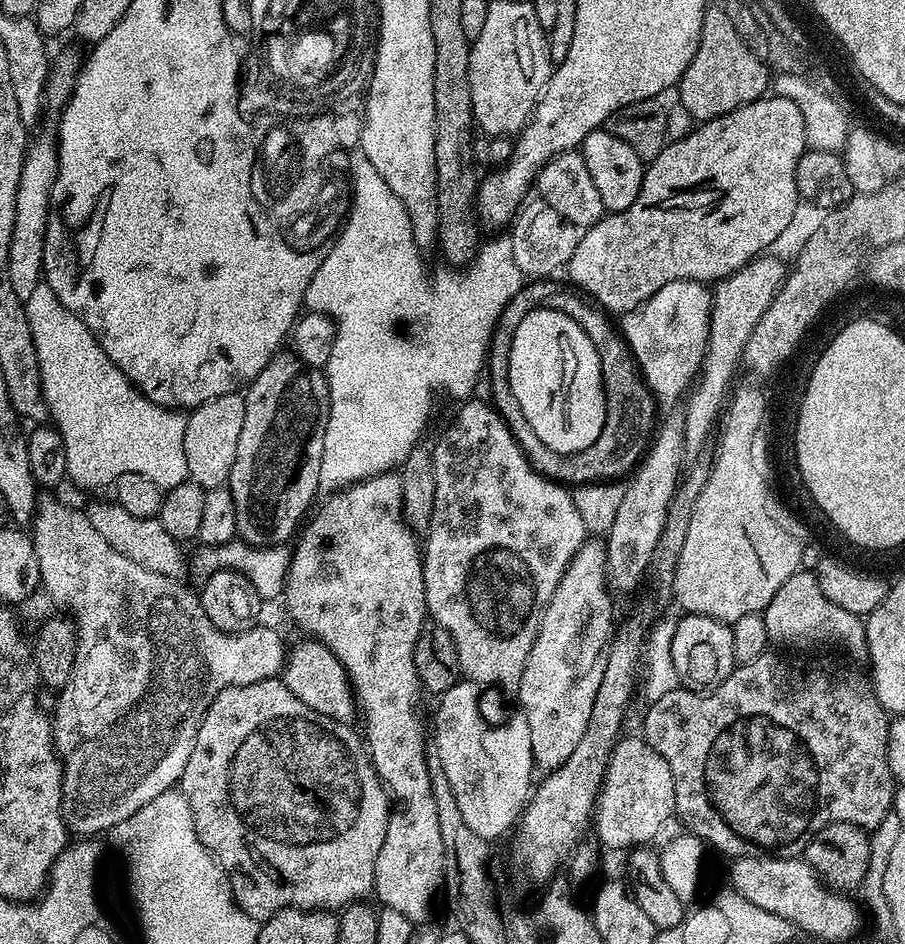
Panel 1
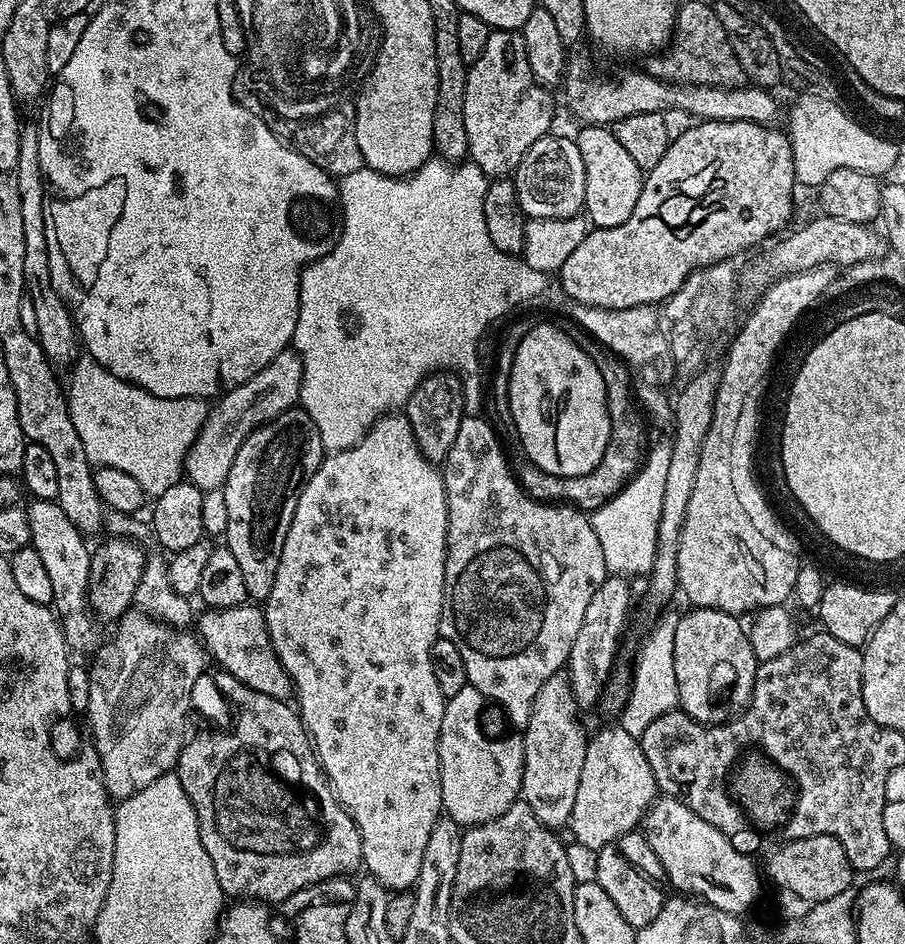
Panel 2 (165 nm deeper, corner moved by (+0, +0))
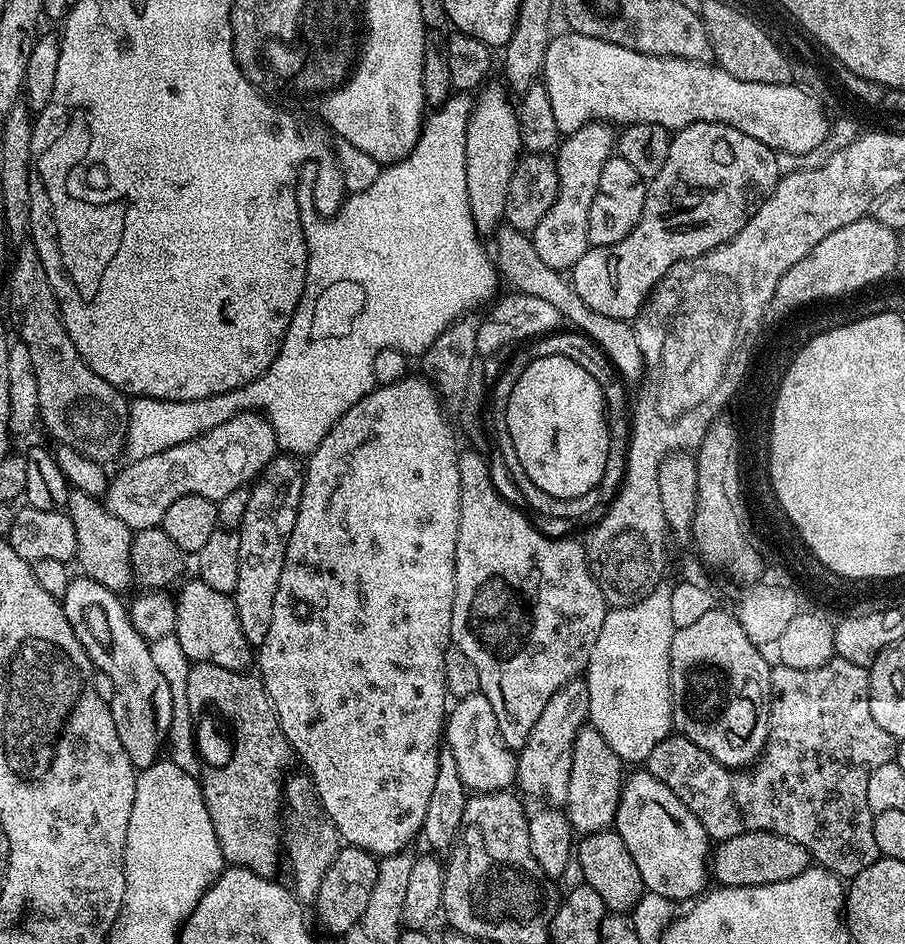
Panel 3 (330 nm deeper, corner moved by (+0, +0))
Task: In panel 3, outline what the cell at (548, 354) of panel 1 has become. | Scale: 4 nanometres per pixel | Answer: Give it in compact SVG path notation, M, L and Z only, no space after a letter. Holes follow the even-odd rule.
M559 354L532 360L530 366L522 370L522 378L514 382L504 417L510 440L514 442L514 454L538 490L554 499L576 499L589 494L600 484L606 468L609 442L604 395L598 382L594 382L594 378L590 378L576 360Z

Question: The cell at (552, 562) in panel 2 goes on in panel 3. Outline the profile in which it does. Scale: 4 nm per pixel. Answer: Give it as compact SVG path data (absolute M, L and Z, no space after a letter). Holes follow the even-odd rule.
M460 452L458 462L458 478L460 479L460 521L458 522L458 546L456 547L456 581L454 582L454 606L450 618L450 630L452 631L451 643L462 654L466 654L470 661L474 662L478 670L480 692L490 702L494 710L494 718L498 718L498 730L502 734L502 742L513 750L519 750L526 746L526 738L530 738L530 730L534 730L534 722L542 714L546 702L554 698L554 694L566 682L577 679L587 669L590 650L594 650L594 642L598 642L598 630L602 630L602 622L606 618L610 605L604 601L602 590L598 582L592 577L592 571L588 565L588 550L583 543L576 540L551 540L543 536L518 509L512 504L507 504L500 497L496 484L492 481L492 472L488 464L476 452Z

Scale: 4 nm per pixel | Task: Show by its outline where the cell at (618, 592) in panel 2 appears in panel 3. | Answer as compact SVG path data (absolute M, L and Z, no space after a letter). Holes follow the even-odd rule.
M584 678L566 682L566 686L557 690L554 698L546 702L538 722L534 722L534 730L530 730L530 738L526 738L526 746L519 749L516 757L515 783L518 788L520 784L519 791L525 797L541 796L549 805L567 805L572 750L581 728L589 723L589 710L590 694L587 679Z

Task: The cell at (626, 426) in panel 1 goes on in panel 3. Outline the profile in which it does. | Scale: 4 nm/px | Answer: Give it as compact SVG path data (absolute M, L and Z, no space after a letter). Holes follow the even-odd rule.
M557 330L551 333L550 338L537 338L527 346L521 347L521 352L513 351L507 364L504 365L504 373L491 385L490 392L490 420L492 422L492 430L494 432L494 440L498 448L498 452L504 459L504 466L510 474L510 478L515 488L528 500L529 504L536 510L540 510L541 514L550 518L558 518L560 520L578 520L590 515L594 510L603 509L612 503L613 497L618 491L618 487L623 483L625 470L628 464L628 442L630 439L630 396L628 400L628 392L625 381L622 379L616 367L609 362L607 354L602 351L598 344L595 344L589 336L585 336L579 330ZM559 353L561 356L576 360L578 366L582 366L582 370L586 370L586 374L590 374L590 378L594 378L594 382L598 382L598 386L604 395L604 407L608 418L608 450L606 458L606 468L600 479L600 484L590 491L589 494L582 495L576 499L554 499L545 492L538 490L530 478L526 475L526 470L522 467L522 462L518 461L517 455L514 454L514 442L510 440L508 427L506 426L506 406L510 394L514 390L514 382L518 382L518 378L522 378L522 370L526 370L526 366L530 366L532 360L537 360L543 356L555 356Z

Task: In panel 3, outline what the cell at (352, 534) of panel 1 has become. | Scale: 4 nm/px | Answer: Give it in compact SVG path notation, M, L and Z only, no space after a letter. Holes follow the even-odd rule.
M409 374L403 380L393 384L381 384L373 387L372 391L366 393L322 438L322 442L307 457L304 469L304 489L302 490L302 502L298 510L298 518L294 522L294 530L288 539L286 546L286 558L282 566L282 578L278 578L278 590L274 594L274 614L270 614L270 631L266 634L266 642L258 646L258 675L264 681L264 688L268 692L270 702L278 714L280 729L285 738L288 739L289 746L297 757L304 759L307 775L312 777L312 787L316 790L316 798L320 802L332 825L336 827L336 832L340 835L341 841L345 845L353 848L366 850L374 857L390 856L405 851L409 847L408 843L412 839L421 835L424 819L426 818L426 806L430 806L430 793L434 790L434 781L438 775L438 754L442 747L442 737L446 732L446 693L444 686L444 659L450 647L452 631L450 630L450 618L452 617L452 607L454 606L454 582L456 581L456 547L458 546L458 522L460 521L460 479L458 478L458 462L460 452L456 448L456 436L452 433L452 428L448 425L448 420L444 417L444 412L440 409L442 405L441 397L435 388L428 383L423 375Z

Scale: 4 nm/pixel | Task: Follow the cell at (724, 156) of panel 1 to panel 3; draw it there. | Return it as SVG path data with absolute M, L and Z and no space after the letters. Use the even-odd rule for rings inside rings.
M698 122L679 129L672 136L666 166L658 170L653 180L647 181L642 218L638 218L634 230L630 230L622 242L589 247L588 252L582 254L582 258L578 258L571 268L570 279L578 298L582 298L590 310L606 314L606 318L635 321L652 287L663 276L667 277L679 260L693 260L711 248L726 244L730 238L734 238L734 234L738 234L738 230L742 230L750 215L748 203L759 206L771 194L781 177L775 158L776 153L758 142L758 138L750 138L750 134L734 130L734 126Z

